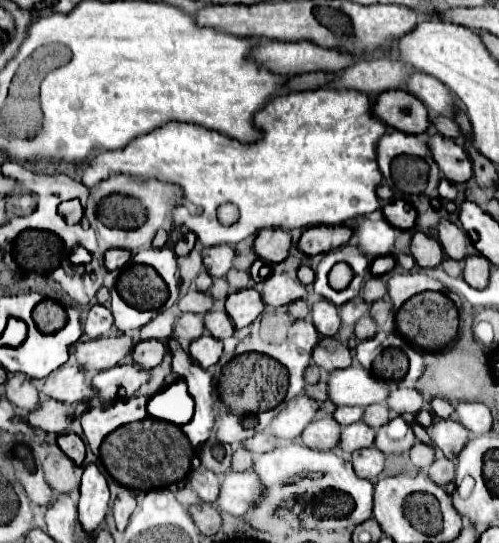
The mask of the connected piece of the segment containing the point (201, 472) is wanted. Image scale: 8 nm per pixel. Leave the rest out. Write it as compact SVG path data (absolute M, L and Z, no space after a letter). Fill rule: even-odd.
M203 467L195 469L189 473L189 483L193 487L193 491L199 495L201 501L205 503L213 503L219 495L219 477L213 471L207 471Z

